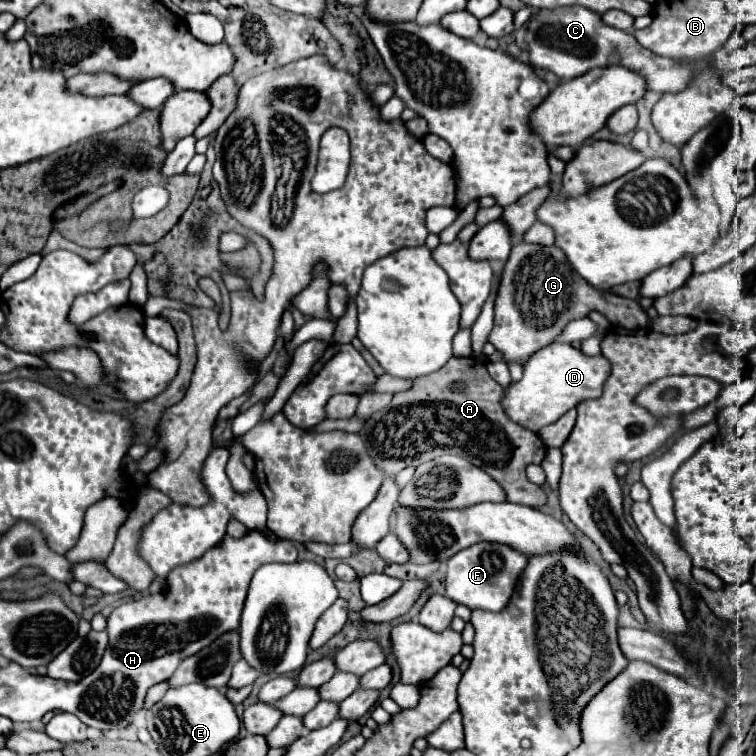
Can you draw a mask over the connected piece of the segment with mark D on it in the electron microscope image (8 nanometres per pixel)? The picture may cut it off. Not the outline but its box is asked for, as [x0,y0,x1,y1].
[503,342,611,432]

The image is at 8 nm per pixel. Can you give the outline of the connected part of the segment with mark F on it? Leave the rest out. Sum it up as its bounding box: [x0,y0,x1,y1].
[447,542,527,612]

